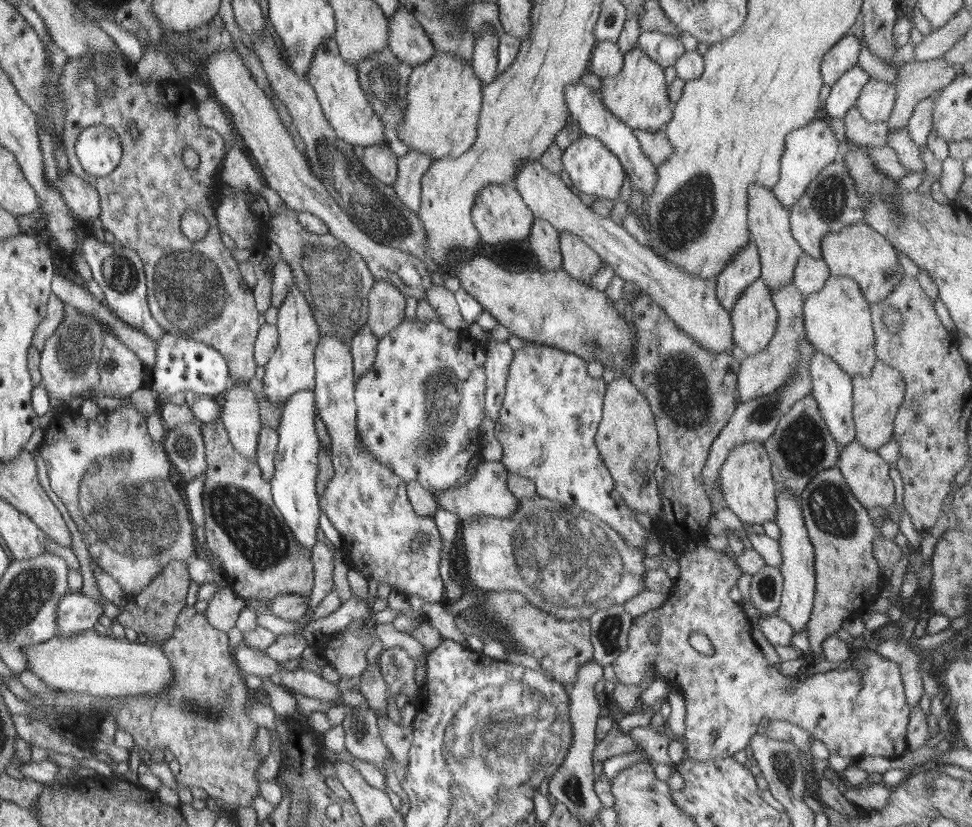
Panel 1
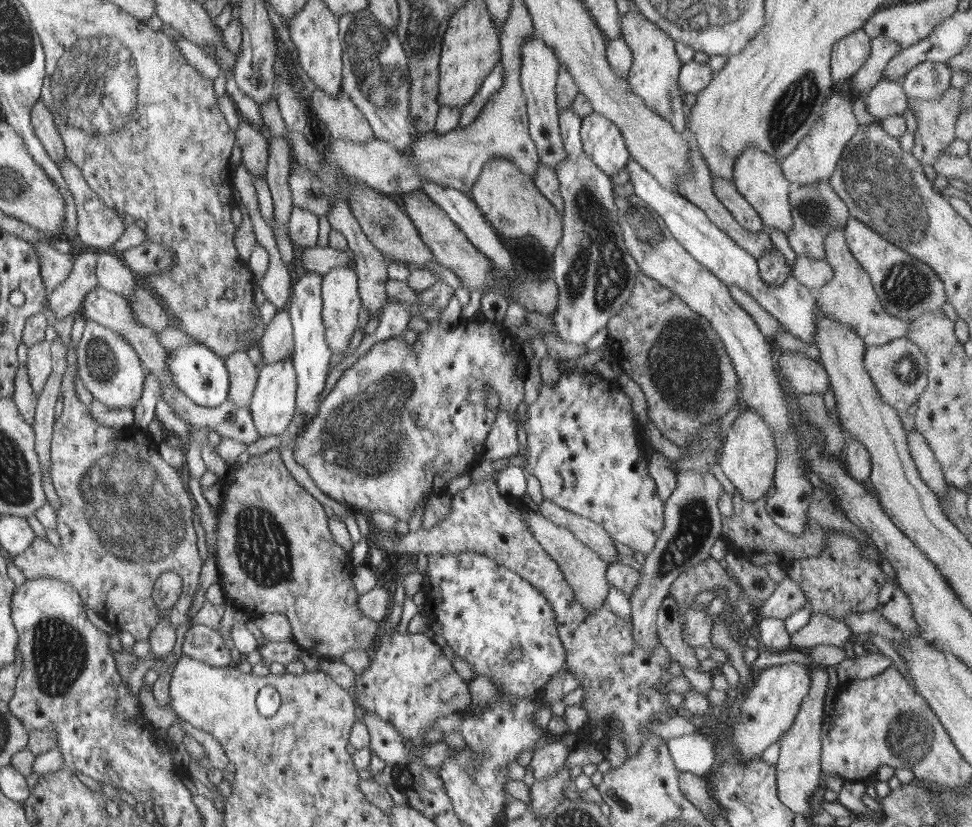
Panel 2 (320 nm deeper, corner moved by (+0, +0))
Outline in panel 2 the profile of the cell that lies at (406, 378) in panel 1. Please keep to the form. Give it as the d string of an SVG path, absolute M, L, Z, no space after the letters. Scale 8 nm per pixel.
M436 320L429 321L428 324L428 330L423 332L413 345L392 338L377 343L370 351L364 353L351 368L340 376L340 380L321 402L318 414L305 426L304 434L300 434L300 438L294 442L294 445L291 445L296 462L306 468L316 486L345 506L354 505L360 509L386 512L394 515L398 521L408 522L422 498L428 499L428 496L436 494L436 490L444 488L450 480L458 477L458 474L466 474L464 470L470 464L474 464L474 460L470 458L476 458L478 452L484 450L484 442L487 442L488 436L491 435L497 417L494 410L490 411L486 406L487 388L492 387L498 393L499 410L509 412L512 417L517 414L518 404L524 400L525 381L524 374L518 372L518 344L502 324L496 326L494 322L476 320L462 321L456 328L450 328Z

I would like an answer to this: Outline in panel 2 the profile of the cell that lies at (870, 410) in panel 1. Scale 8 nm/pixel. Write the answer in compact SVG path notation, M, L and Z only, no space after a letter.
M906 337L892 340L882 346L868 347L865 349L863 364L883 401L900 414L906 412L907 408L916 403L927 387L927 358L922 351L917 350L916 344L912 344Z

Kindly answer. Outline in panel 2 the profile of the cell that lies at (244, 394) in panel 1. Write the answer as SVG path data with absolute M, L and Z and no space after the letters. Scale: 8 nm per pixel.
M236 351L225 358L231 372L231 397L238 406L248 407L256 388L258 372L246 351Z

